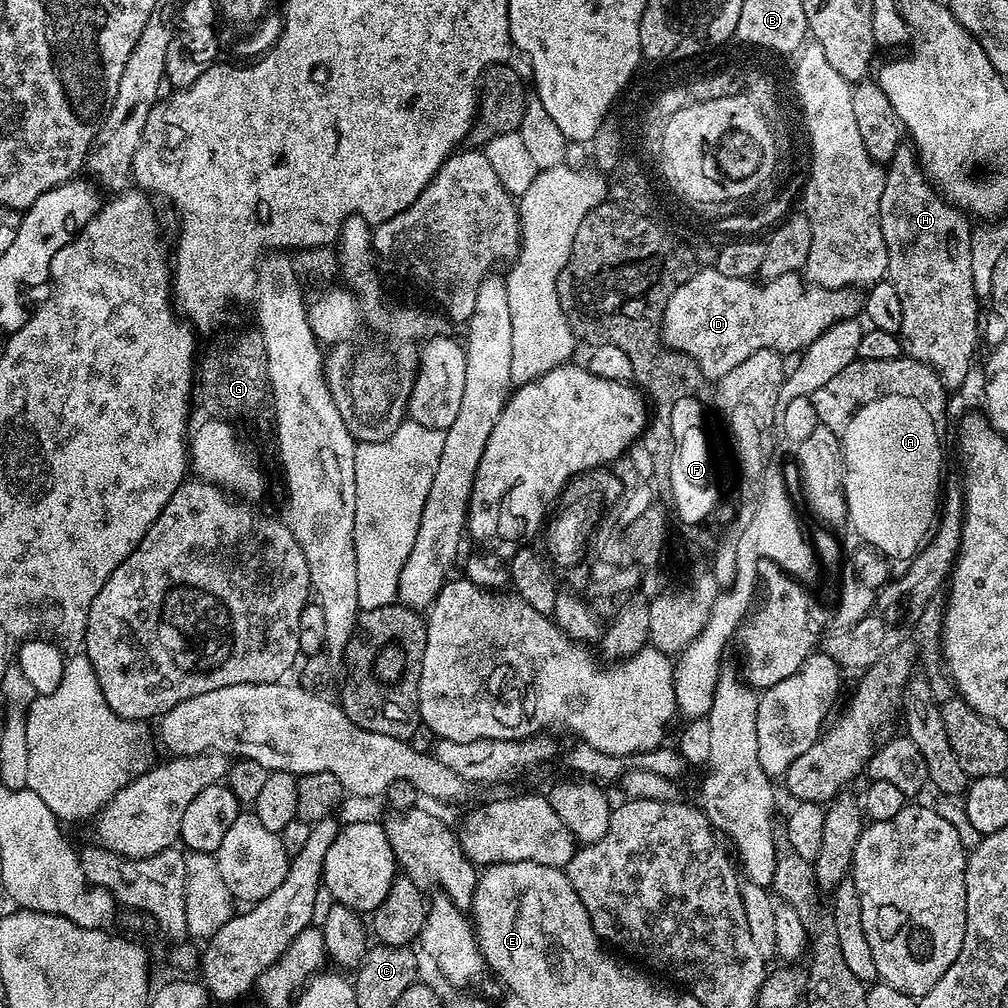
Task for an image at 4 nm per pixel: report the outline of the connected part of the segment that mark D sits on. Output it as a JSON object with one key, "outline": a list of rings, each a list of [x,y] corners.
{"outline":[[[712,266],[706,268],[678,286],[670,298],[662,335],[668,347],[694,358],[710,382],[730,374],[738,362],[746,362],[750,354],[763,348],[773,348],[781,354],[799,353],[826,329],[840,320],[859,317],[862,312],[862,296],[855,287],[809,286],[800,272],[757,282],[718,274]]]}

